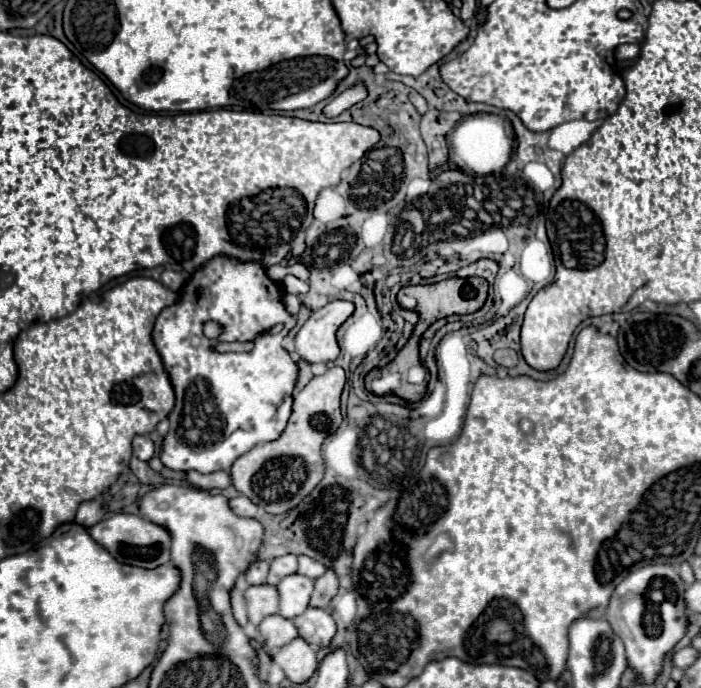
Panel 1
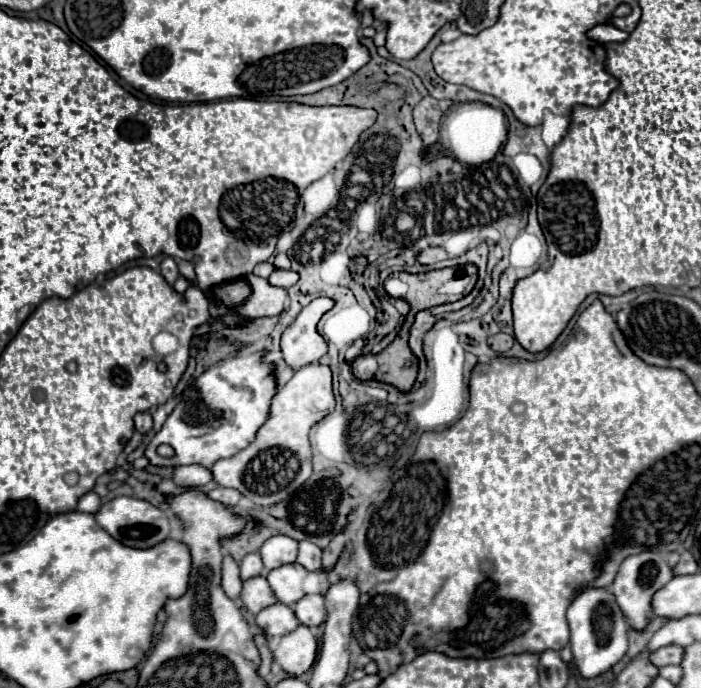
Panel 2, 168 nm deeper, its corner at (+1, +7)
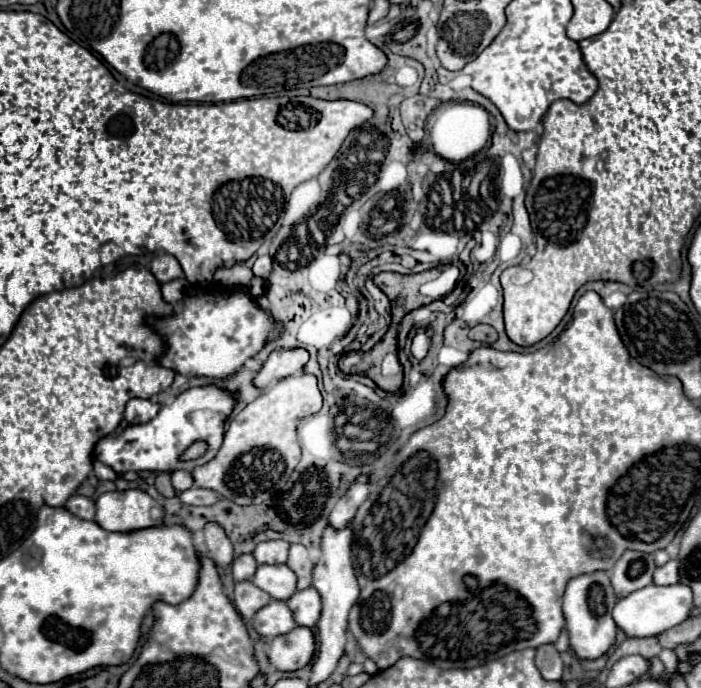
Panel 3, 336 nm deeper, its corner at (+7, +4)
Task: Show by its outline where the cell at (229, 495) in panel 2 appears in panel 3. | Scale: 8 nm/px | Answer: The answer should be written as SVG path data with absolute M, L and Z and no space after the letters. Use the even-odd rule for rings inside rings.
M192 486L184 492L180 492L178 496L184 504L192 504L192 506L210 506L210 504L218 502L214 490L204 490L204 488L198 488L198 486Z

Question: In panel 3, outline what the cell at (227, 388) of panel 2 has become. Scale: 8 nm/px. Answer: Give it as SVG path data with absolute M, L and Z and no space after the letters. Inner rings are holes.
M206 386L206 388L188 388L174 398L172 404L164 404L160 412L144 422L144 424L130 424L120 434L108 434L100 438L94 446L94 458L110 466L114 472L128 472L128 470L150 470L150 472L174 472L174 470L188 470L192 472L196 466L206 464L218 448L222 446L224 422L234 408L234 396L228 390ZM196 440L206 442L208 448L204 456L196 460L180 460L184 450L194 444Z

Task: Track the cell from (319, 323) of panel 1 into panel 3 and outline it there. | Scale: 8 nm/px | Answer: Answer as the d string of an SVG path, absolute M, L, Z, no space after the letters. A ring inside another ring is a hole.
M296 348L296 350L274 350L268 356L268 360L264 362L264 366L260 368L260 372L254 376L252 384L256 388L260 388L260 390L268 388L276 380L282 380L282 378L292 376L298 370L302 370L306 362L308 362L308 354L302 348Z

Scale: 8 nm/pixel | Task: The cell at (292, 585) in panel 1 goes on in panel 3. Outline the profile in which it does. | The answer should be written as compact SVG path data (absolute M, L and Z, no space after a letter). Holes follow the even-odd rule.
M262 564L256 568L252 582L268 592L274 600L288 600L296 592L294 572L286 564Z

